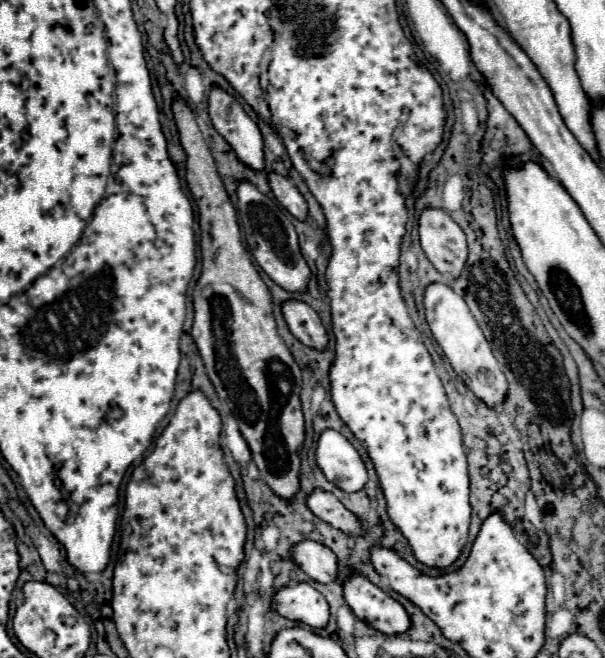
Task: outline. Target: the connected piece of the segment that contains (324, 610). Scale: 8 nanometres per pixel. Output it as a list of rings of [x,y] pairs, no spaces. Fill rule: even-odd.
[[[304,582],[280,588],[272,596],[272,610],[312,628],[324,628],[328,624],[328,604],[324,596]]]

